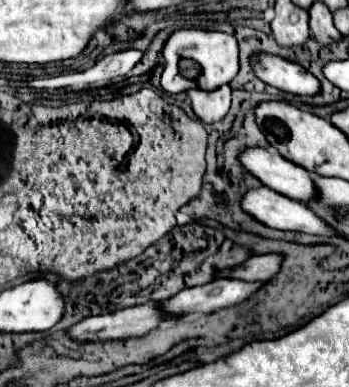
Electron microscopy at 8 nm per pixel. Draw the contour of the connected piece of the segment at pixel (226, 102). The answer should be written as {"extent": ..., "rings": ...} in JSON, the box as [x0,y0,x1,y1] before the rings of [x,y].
{"extent":[187,84,231,124],"rings":[[[227,84],[219,86],[217,90],[211,90],[211,92],[195,88],[195,90],[189,90],[187,94],[191,98],[193,112],[205,124],[219,122],[219,118],[225,118],[225,114],[229,112],[229,106],[231,106],[231,88]]]}

